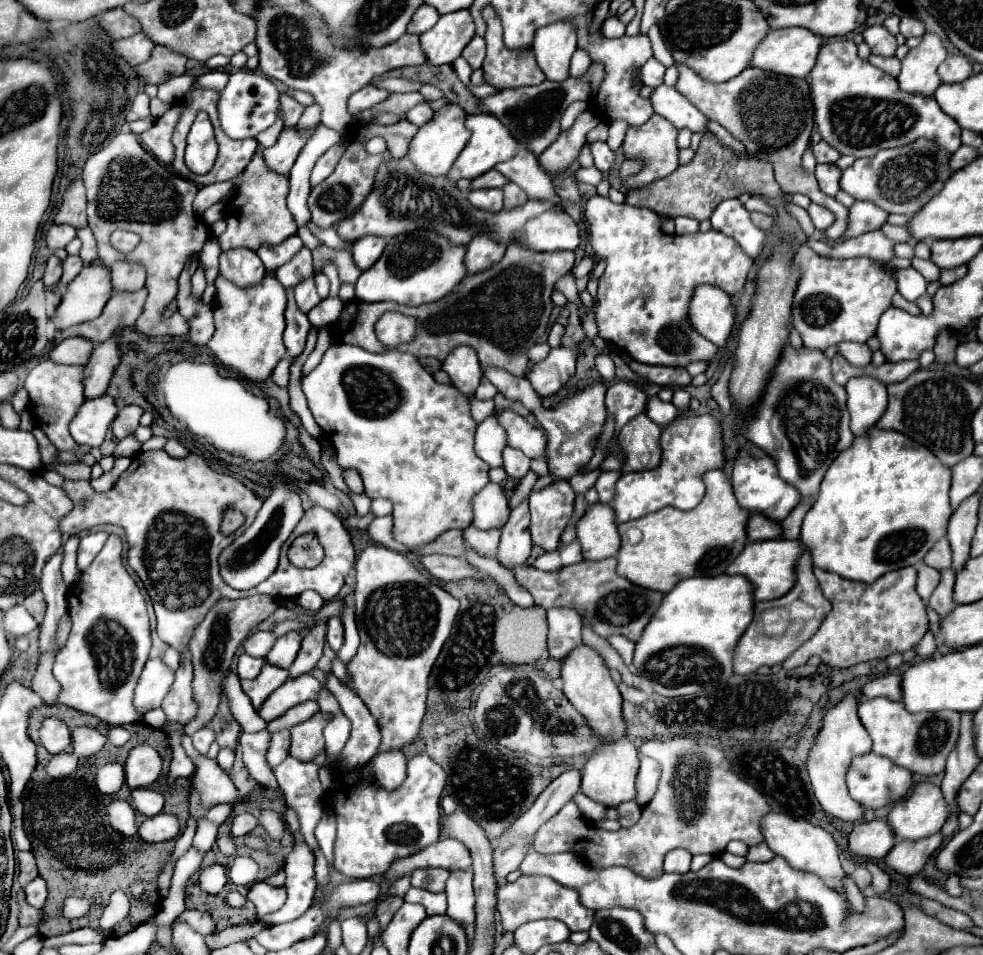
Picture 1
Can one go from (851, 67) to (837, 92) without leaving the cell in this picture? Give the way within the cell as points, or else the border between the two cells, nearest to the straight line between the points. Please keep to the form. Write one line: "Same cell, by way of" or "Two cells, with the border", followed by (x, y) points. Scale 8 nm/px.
Same cell, by way of (846, 80)

